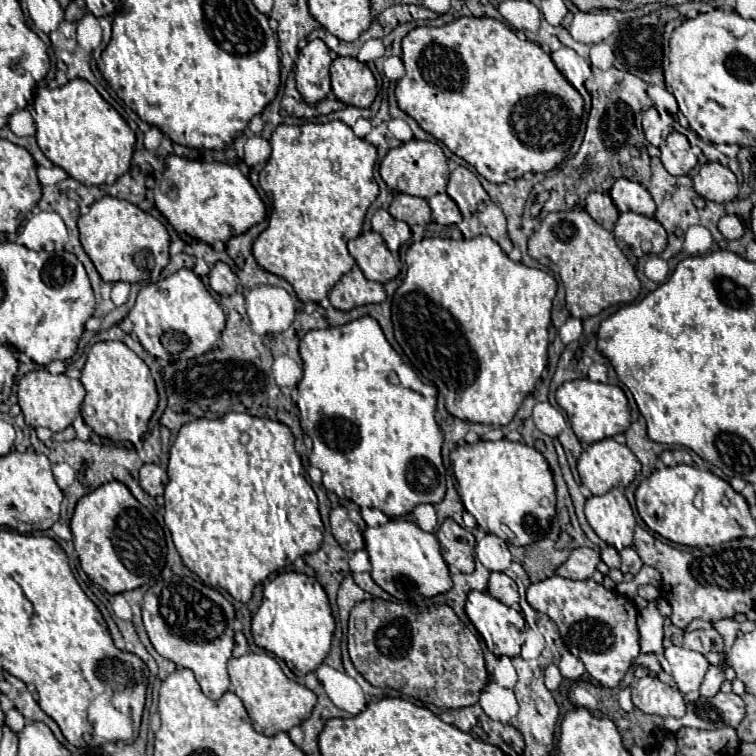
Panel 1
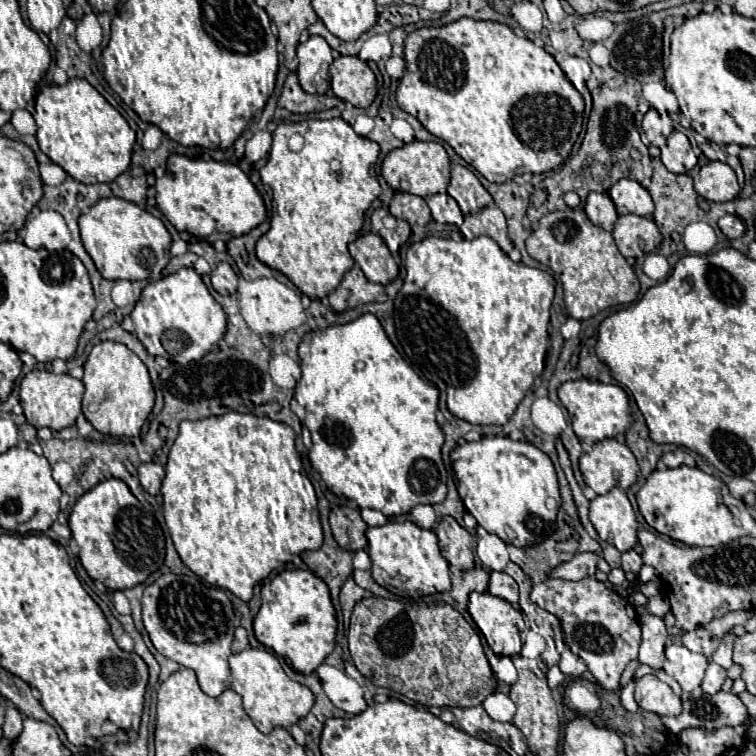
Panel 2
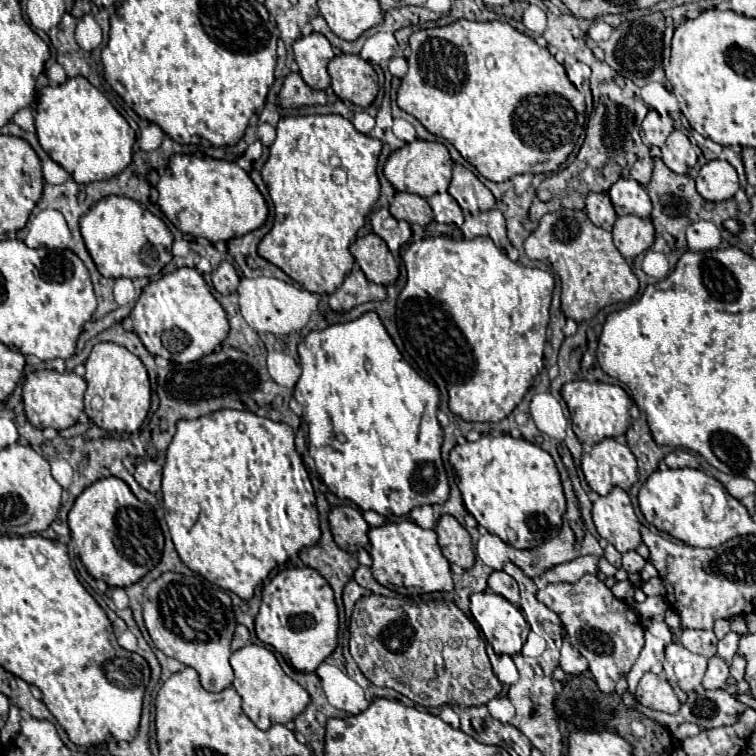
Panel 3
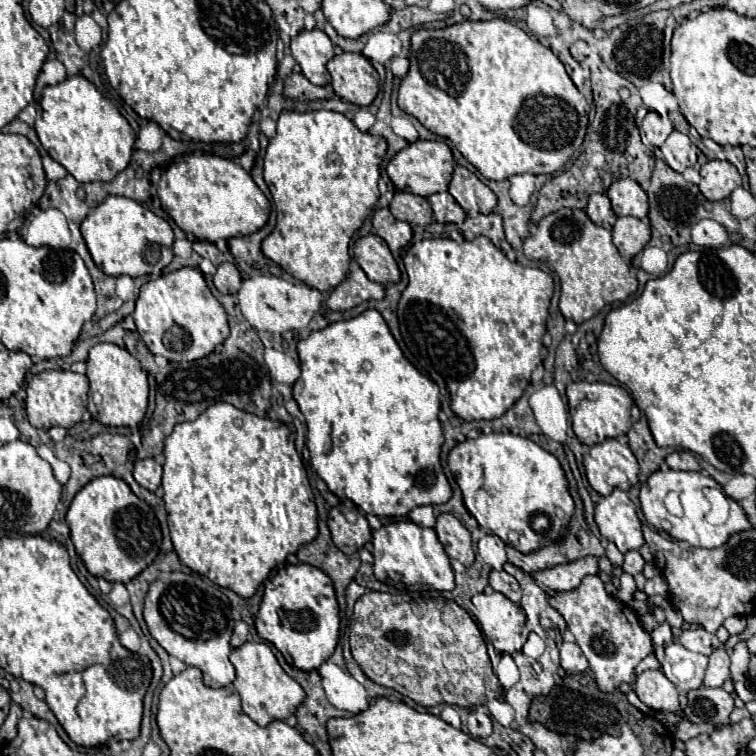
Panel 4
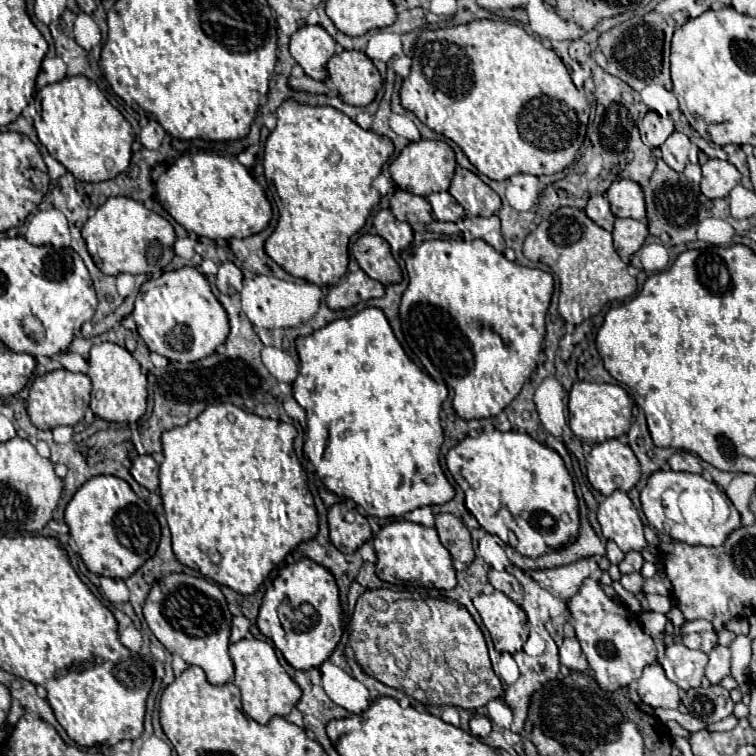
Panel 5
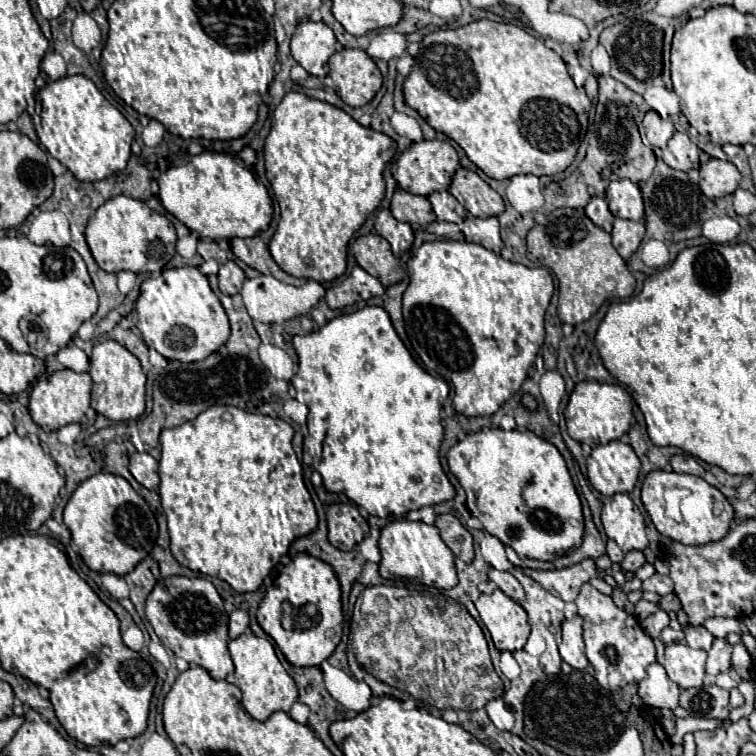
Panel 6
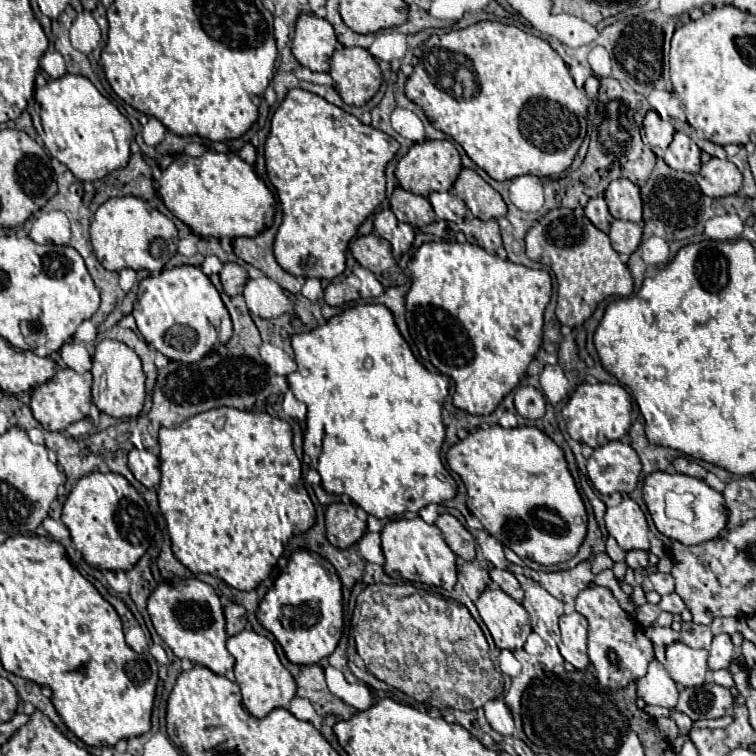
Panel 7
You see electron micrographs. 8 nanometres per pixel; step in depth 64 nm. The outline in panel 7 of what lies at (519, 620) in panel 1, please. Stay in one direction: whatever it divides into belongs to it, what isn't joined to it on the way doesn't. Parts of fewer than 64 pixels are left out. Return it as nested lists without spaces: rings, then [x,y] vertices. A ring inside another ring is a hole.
[[[484,590],[476,602],[476,608],[488,626],[494,644],[500,650],[520,650],[532,632],[530,616],[522,604],[510,598],[504,590]]]

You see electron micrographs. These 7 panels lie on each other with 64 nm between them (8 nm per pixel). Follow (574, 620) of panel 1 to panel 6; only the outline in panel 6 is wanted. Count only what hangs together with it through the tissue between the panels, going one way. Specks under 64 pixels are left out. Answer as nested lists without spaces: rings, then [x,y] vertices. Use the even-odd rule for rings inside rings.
[[[584,584],[580,588],[576,606],[578,614],[584,618],[586,656],[594,668],[598,684],[608,690],[620,690],[630,682],[642,680],[646,668],[656,662],[656,650],[652,638],[644,632],[636,616],[620,610],[610,596],[602,594],[590,584]]]

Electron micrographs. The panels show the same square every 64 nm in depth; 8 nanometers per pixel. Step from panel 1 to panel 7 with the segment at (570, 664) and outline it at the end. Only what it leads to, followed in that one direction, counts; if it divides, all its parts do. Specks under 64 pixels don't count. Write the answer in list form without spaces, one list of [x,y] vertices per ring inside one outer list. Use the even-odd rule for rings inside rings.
[[[574,612],[570,616],[560,618],[560,630],[562,630],[562,644],[560,654],[566,662],[570,662],[576,670],[584,670],[588,666],[588,654],[586,654],[586,638],[588,638],[588,622],[582,614]]]

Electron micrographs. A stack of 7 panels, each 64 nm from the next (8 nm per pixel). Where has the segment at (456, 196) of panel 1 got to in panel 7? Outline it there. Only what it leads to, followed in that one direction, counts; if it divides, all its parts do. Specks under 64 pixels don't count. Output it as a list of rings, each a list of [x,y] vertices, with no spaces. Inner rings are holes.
[[[462,168],[458,180],[452,186],[452,192],[464,200],[470,212],[480,220],[502,218],[508,212],[502,196],[474,170]]]

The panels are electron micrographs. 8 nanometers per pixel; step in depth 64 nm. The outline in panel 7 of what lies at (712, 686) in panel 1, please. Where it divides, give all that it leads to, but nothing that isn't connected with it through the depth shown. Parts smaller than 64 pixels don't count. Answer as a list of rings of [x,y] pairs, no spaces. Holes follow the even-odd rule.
[[[716,634],[712,640],[712,648],[710,648],[710,658],[708,658],[708,668],[710,670],[720,670],[720,668],[728,668],[730,660],[734,658],[736,650],[734,644],[730,640],[728,634]]]

